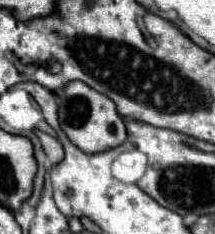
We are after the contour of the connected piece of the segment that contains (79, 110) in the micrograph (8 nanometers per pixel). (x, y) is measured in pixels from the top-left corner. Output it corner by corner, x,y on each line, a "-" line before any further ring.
71,81
63,89
57,91
59,99
59,123
65,135
71,139
73,145
77,145
85,153
99,153
107,151
111,147
117,147
125,139
125,123
117,115
115,103
107,97
101,95
99,91
91,89
83,81

